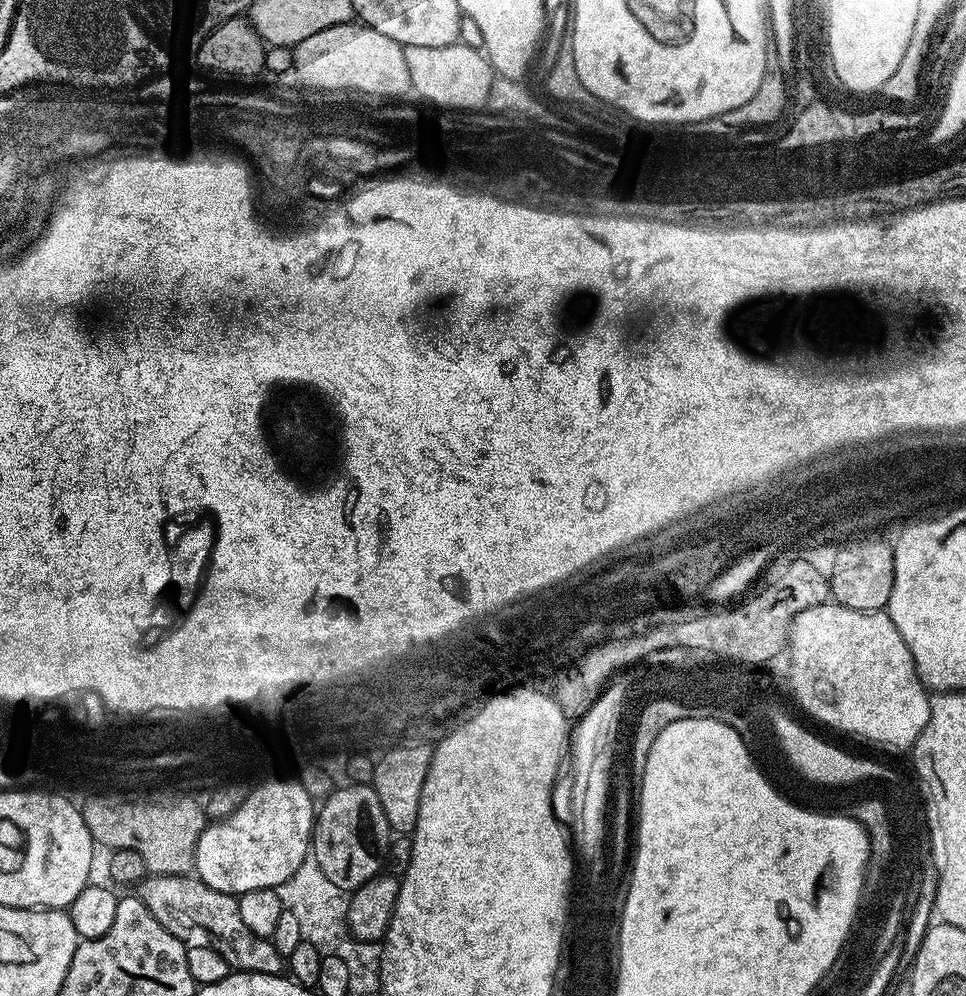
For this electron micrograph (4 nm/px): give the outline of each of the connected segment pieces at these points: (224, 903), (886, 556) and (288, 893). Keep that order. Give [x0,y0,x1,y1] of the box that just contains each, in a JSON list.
[[138,874,286,975],[830,538,894,612],[278,858,382,972]]

